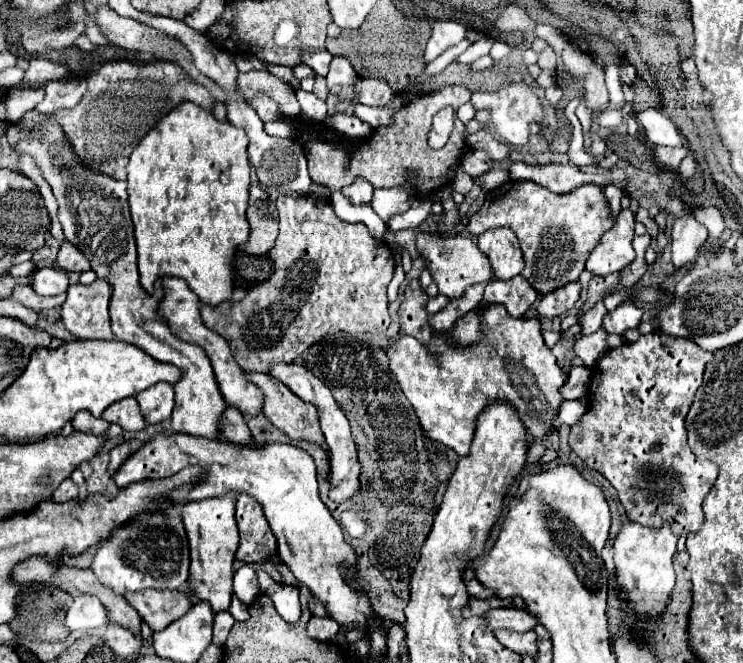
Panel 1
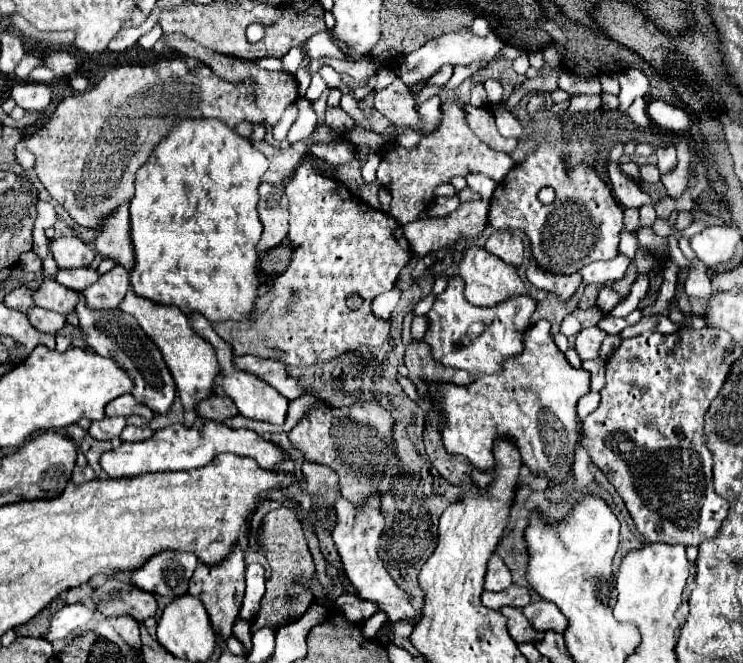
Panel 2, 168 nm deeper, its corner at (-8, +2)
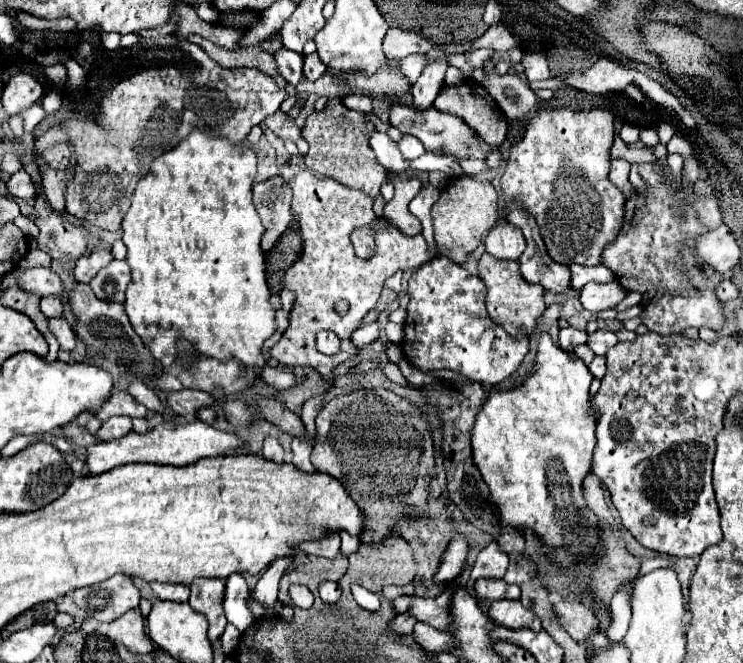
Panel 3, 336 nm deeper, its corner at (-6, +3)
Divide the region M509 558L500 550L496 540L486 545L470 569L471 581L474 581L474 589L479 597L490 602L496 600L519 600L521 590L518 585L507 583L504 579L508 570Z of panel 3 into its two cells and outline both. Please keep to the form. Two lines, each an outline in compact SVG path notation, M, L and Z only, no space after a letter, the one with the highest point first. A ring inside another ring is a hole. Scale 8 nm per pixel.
M492 540L491 544L486 545L476 556L476 562L471 567L469 576L474 582L479 578L495 578L498 580L504 578L508 566L508 555L500 550L496 540Z
M479 578L474 583L474 589L479 597L490 602L496 600L519 600L521 590L518 585L507 583L504 578Z

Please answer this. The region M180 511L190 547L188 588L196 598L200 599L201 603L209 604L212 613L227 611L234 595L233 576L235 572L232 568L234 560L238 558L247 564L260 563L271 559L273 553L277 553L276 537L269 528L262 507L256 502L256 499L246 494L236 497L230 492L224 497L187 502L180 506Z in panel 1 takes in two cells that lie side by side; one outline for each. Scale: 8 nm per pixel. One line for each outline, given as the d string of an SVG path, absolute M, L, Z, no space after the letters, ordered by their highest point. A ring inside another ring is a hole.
M232 492L224 497L206 498L204 500L187 502L180 506L181 517L188 544L190 547L190 566L188 588L194 593L201 603L208 603L212 613L224 612L231 604L233 591L233 576L235 574L232 564L236 560L236 552L239 545L239 530L235 518L236 495Z
M246 494L236 497L235 518L239 530L236 557L247 564L271 559L277 553L277 542L262 507Z

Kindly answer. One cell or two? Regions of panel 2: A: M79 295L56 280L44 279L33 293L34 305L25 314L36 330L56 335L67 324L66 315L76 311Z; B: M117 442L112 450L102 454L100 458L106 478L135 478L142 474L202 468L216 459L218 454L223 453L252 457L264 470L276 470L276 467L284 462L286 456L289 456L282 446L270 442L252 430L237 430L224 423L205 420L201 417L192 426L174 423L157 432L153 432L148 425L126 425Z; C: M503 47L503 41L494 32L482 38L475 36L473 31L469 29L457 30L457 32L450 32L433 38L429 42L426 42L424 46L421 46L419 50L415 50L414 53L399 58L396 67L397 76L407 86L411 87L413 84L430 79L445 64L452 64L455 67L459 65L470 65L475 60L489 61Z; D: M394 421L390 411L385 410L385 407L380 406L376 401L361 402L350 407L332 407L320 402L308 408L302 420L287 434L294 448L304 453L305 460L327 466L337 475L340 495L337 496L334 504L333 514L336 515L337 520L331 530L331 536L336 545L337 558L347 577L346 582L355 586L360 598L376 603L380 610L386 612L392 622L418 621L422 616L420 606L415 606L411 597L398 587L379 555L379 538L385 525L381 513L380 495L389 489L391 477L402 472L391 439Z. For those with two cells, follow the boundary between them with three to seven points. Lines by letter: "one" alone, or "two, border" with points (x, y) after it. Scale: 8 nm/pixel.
A: two, border (34, 305), (52, 309), (65, 316)
B: two, border (154, 432), (150, 437), (140, 441), (117, 443)
C: one
D: two, border (340, 495), (356, 505), (360, 504), (372, 493), (376, 492), (379, 495)

